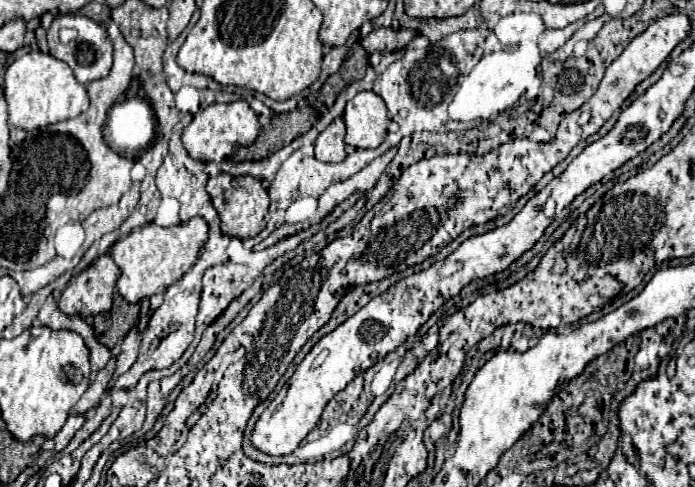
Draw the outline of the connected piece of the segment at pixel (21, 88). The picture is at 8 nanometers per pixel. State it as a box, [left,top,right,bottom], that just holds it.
[4,50,88,130]

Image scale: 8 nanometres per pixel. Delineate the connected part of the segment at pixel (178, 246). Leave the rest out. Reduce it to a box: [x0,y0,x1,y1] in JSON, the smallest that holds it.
[112,216,208,304]

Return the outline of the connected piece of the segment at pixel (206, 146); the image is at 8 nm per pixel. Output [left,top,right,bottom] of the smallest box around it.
[182,100,260,164]

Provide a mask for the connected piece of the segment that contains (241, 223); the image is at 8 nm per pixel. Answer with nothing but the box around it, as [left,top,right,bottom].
[208,172,268,238]

